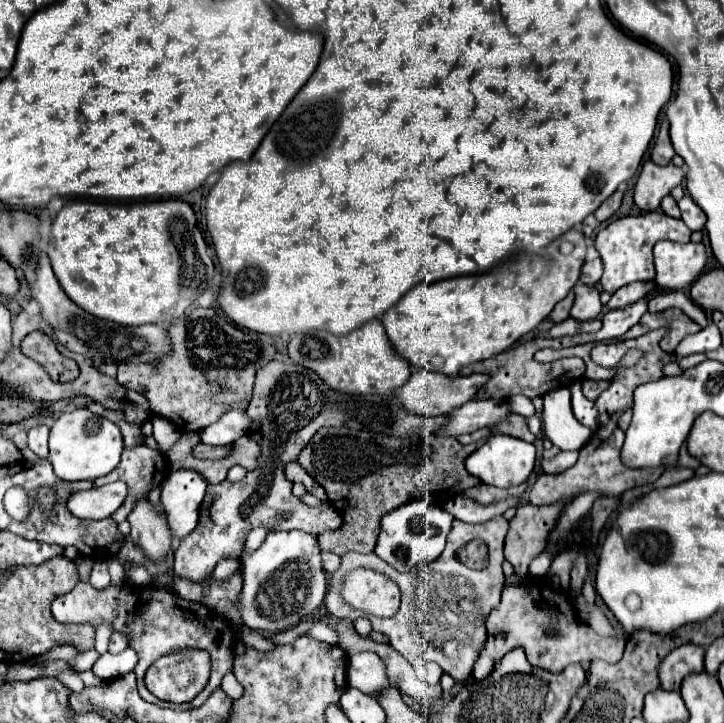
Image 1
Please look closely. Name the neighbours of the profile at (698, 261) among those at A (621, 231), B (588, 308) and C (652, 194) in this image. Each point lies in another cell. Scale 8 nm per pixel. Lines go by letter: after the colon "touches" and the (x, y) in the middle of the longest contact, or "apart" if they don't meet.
A: touches (653, 248)
B: apart
C: apart

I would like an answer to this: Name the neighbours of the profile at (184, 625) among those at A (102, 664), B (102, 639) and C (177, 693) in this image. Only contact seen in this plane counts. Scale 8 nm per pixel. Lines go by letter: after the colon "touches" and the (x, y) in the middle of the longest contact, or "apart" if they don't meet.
A: touches (136, 656)
B: touches (106, 624)
C: touches (171, 652)

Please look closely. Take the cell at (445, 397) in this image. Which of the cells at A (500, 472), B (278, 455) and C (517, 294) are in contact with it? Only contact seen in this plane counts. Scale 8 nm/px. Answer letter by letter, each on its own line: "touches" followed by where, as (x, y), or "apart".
A: apart
B: touches (416, 413)
C: touches (436, 372)

